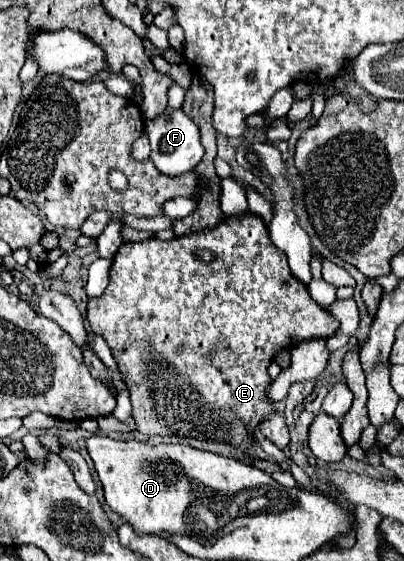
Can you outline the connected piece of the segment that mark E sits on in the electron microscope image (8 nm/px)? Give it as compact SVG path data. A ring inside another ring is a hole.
M253 213L243 215L243 217L227 217L223 219L217 227L197 231L191 235L175 237L171 241L161 241L157 237L139 241L139 243L123 243L113 257L111 265L111 281L107 289L103 291L101 297L93 297L87 301L87 321L91 325L93 333L101 333L113 353L113 359L117 361L117 369L121 375L121 381L127 385L129 399L133 405L133 421L137 429L143 435L179 435L179 437L197 437L197 439L211 439L211 441L221 441L229 443L239 449L249 449L255 441L255 431L259 429L259 423L263 423L269 415L277 411L275 403L267 397L267 387L271 385L271 377L267 373L267 367L273 361L273 355L279 349L291 347L299 341L311 339L311 337L331 337L339 329L339 321L323 309L319 303L315 303L307 291L307 285L301 283L293 273L289 271L287 257L281 249L277 249L269 237L267 225ZM197 249L209 249L215 253L215 259L211 263L201 263L195 257Z

